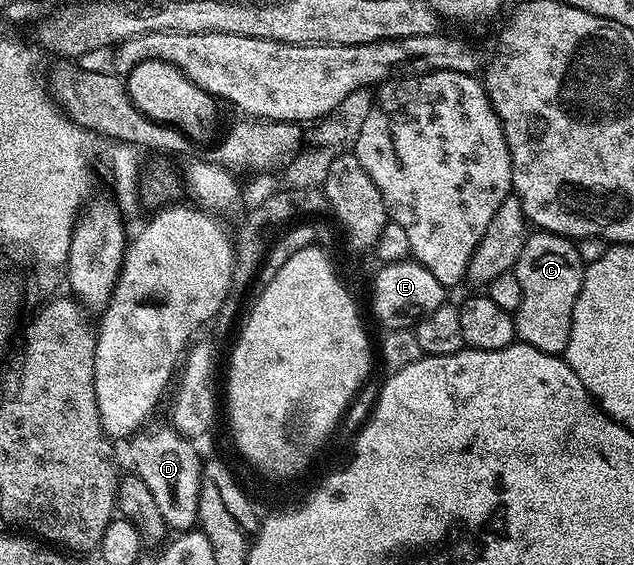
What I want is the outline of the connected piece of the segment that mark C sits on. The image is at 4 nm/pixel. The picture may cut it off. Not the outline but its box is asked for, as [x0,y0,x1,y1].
[514,232,584,355]

